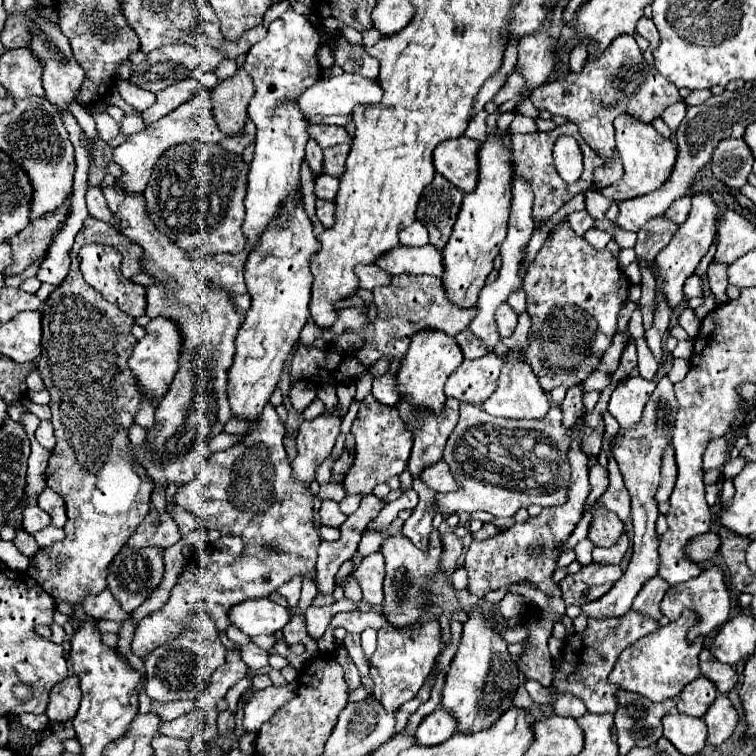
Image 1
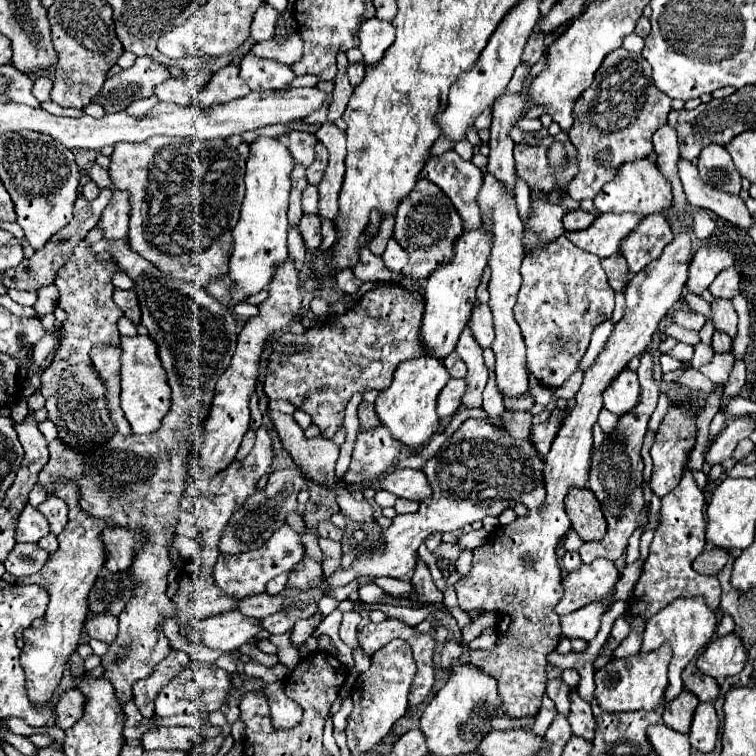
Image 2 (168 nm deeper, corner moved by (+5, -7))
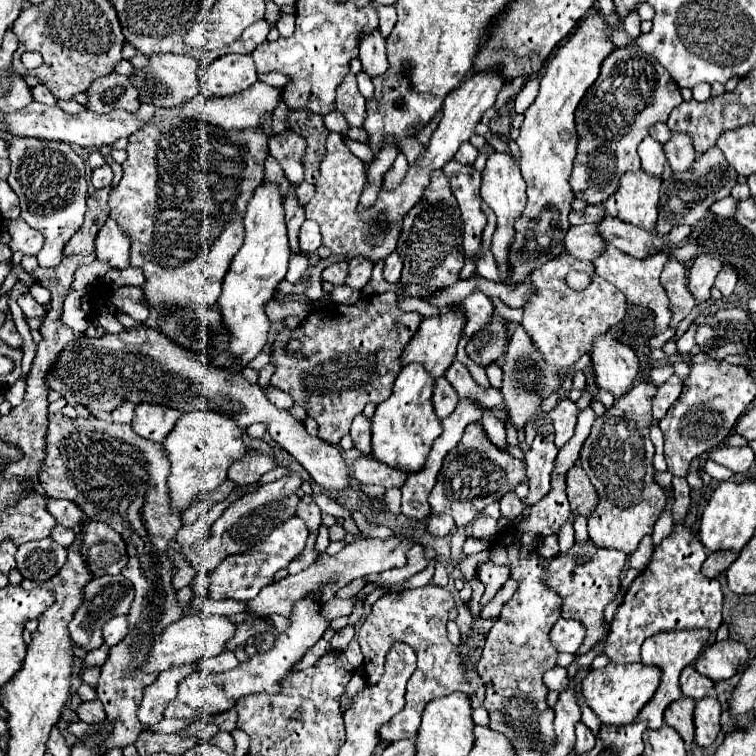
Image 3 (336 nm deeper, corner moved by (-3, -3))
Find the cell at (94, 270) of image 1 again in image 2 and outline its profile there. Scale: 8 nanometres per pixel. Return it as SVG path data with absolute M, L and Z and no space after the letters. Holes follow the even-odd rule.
M115 289L115 291L113 291L113 301L115 301L115 305L123 311L123 315L133 321L133 325L139 325L139 323L141 323L139 301L137 301L137 295L135 295L133 289L131 289L131 291Z

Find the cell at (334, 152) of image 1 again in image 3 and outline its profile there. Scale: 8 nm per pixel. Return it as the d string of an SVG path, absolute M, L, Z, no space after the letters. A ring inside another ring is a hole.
M289 109L287 125L307 141L307 151L303 155L305 167L305 181L315 183L319 177L319 163L325 153L325 139L329 135L327 127L323 125L323 115L315 115L307 109Z

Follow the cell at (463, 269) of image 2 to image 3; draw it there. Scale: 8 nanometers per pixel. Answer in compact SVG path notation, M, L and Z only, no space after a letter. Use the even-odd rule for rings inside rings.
M451 307L445 315L423 319L419 325L419 331L413 335L413 339L407 343L407 347L401 353L401 359L399 359L401 365L421 363L427 369L427 373L431 373L431 377L435 379L441 377L447 371L447 367L455 361L455 351L457 351L459 337L463 333L463 325L465 325L465 317L455 307Z

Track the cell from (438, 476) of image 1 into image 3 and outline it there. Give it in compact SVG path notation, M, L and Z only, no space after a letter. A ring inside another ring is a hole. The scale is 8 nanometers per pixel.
M371 457L355 459L353 477L363 485L381 485L385 489L401 487L407 479L407 475L403 471L397 471L397 469L391 469L383 463L377 463Z

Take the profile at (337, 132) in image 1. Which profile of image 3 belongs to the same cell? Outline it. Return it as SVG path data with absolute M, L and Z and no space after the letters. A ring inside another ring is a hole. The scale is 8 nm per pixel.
M287 129L269 139L269 149L273 159L283 167L285 177L291 185L299 185L303 181L303 165L301 157L305 153L305 139L295 131Z

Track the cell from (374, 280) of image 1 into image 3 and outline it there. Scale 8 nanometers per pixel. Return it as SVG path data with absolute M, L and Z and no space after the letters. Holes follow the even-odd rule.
M339 261L339 263L333 263L333 265L325 267L321 277L323 277L323 281L331 281L335 285L343 283L345 277L347 277L347 261Z

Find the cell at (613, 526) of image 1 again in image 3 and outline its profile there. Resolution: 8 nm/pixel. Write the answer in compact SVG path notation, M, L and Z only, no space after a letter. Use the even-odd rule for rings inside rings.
M573 465L567 471L565 479L567 479L567 499L571 505L571 511L575 515L589 517L597 505L597 493L591 487L589 477L583 473L583 469L579 465Z

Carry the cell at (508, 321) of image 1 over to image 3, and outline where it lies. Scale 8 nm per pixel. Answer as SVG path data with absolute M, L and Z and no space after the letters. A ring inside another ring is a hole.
M475 291L475 293L467 295L457 307L459 307L459 311L465 313L463 335L467 335L467 337L471 337L479 329L483 329L489 323L491 315L493 315L493 303L481 291Z

